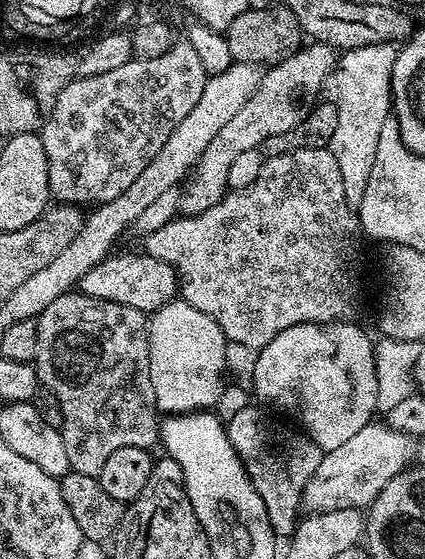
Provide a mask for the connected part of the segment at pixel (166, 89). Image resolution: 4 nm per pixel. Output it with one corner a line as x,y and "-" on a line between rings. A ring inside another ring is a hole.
185,40
175,41
156,60
134,58
128,64
120,64
114,74
88,74
75,77
56,96
56,108
43,124
40,137
48,160
48,184
50,197
55,203
79,208
97,208
104,202
116,200
120,192
132,188
132,180
152,164
152,156
164,148
164,143
176,124
192,112
204,92
207,80
204,64
196,56
196,48

